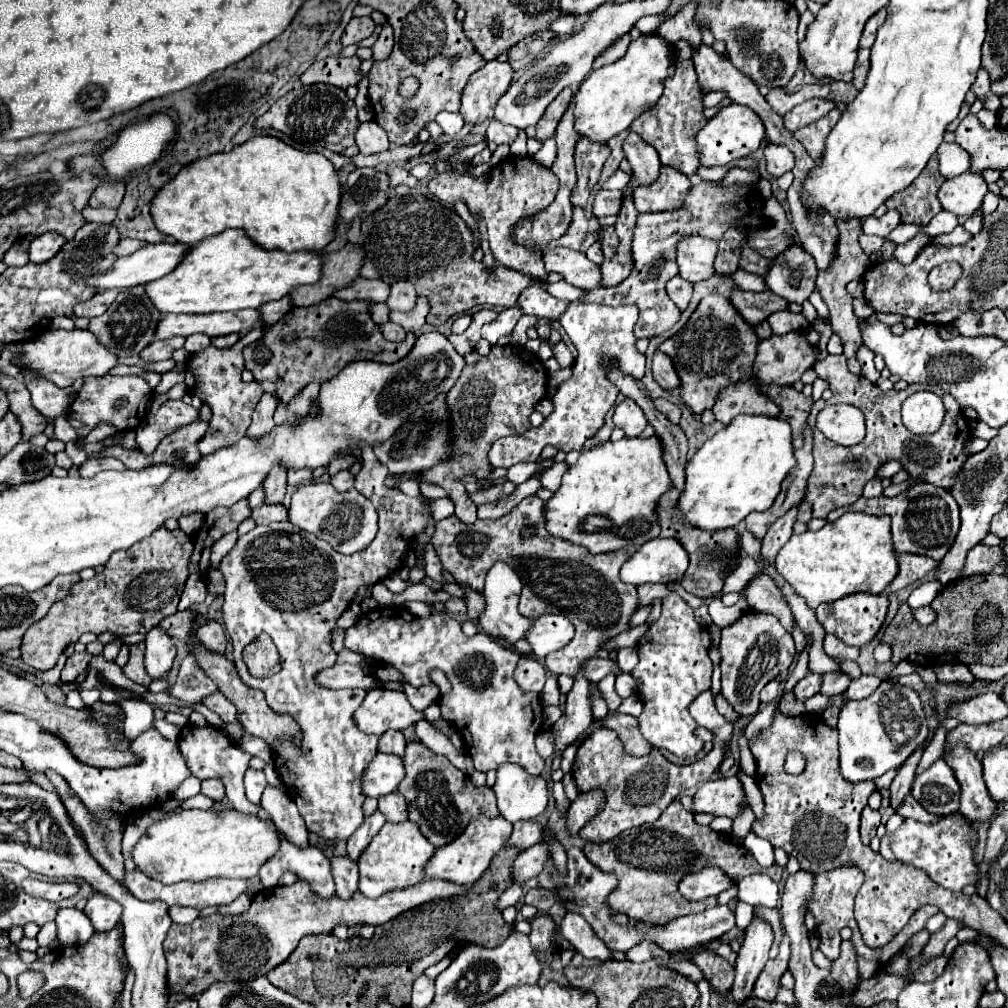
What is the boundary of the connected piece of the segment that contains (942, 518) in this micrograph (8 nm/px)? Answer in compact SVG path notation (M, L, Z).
M916 484L910 490L886 498L886 496L876 496L876 498L860 498L850 506L836 508L828 514L828 522L840 518L846 512L864 512L872 516L890 516L892 520L892 542L894 542L894 552L902 554L922 554L934 560L942 560L952 546L956 532L960 528L960 514L958 514L958 504L952 498L952 494L944 488L934 488L932 484Z

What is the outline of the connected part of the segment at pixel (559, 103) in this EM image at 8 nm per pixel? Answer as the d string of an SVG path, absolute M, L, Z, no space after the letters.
M564 88L564 92L560 92L560 96L546 108L544 116L540 118L538 124L534 124L532 128L526 128L526 134L532 136L532 138L538 138L538 140L548 140L554 136L556 132L556 126L560 122L560 118L564 116L568 104L572 100L572 90L570 88Z

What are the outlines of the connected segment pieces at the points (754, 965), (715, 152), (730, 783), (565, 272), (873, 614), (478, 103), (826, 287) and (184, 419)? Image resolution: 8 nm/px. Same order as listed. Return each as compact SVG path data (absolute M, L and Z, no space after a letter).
M754 918L744 932L742 948L736 958L736 980L732 986L734 1004L742 1004L752 996L754 982L768 962L768 952L774 942L774 932L768 922Z
M730 104L730 106L722 108L714 118L710 118L700 128L700 132L696 134L700 164L706 166L706 168L710 168L710 166L726 166L732 160L738 160L738 158L754 154L760 148L762 140L764 140L764 124L758 118L758 114L752 112L748 106Z
M724 776L702 784L692 800L694 814L710 812L714 816L736 818L740 814L740 802L744 802L744 788L738 776Z
M556 246L552 250L544 250L544 264L548 272L560 274L568 284L584 288L584 290L594 290L600 286L600 268L586 258L586 254Z
M856 594L856 596L846 596L844 600L836 600L836 604L820 604L820 608L816 608L818 620L824 624L824 630L828 634L838 636L844 644L848 646L866 646L868 642L872 642L878 634L878 630L884 624L888 612L888 598L886 594L878 594L878 596L868 596L868 594Z
M500 60L486 62L484 68L474 72L462 94L460 114L464 116L464 120L470 124L486 120L498 98L508 90L512 76L512 66Z
M850 220L848 224L838 224L840 230L840 240L838 240L838 256L836 256L836 264L832 264L832 268L828 268L828 272L820 272L816 286L824 298L824 302L830 308L830 324L832 330L842 338L844 344L844 356L852 358L856 356L856 348L860 348L862 338L860 338L860 320L854 316L854 308L852 308L852 296L846 292L846 284L850 280L862 278L862 274L870 268L870 258L864 254L864 250L858 244L858 236L862 234L862 226L860 220Z
M170 400L160 406L154 418L146 418L142 426L136 428L136 440L144 454L152 454L160 440L170 432L196 422L200 410L184 404L182 400Z

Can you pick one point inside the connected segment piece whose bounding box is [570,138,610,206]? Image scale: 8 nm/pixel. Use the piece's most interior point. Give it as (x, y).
(590, 157)

